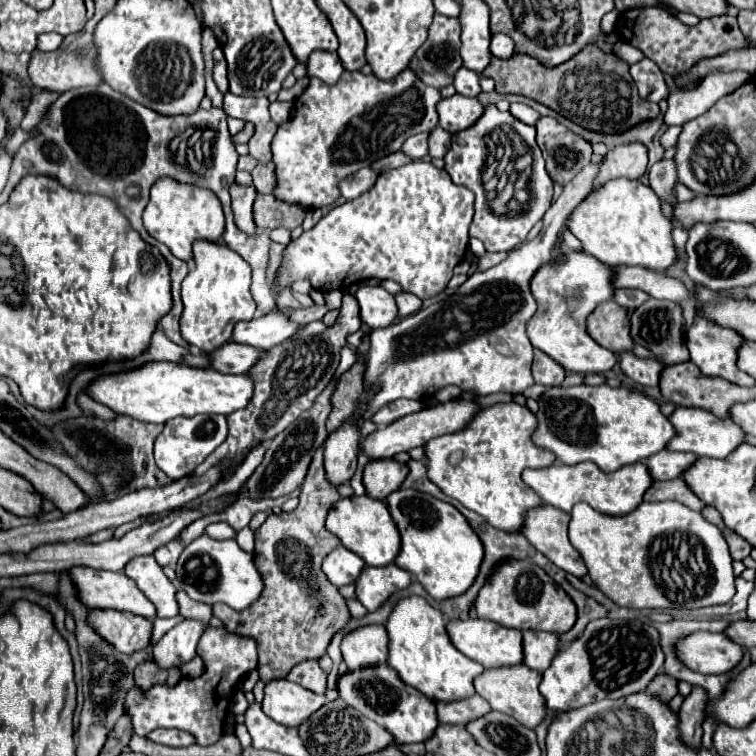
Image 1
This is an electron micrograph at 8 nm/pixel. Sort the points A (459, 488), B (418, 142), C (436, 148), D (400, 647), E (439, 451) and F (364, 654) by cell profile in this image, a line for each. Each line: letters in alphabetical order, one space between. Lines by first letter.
A E
B
C
D
F

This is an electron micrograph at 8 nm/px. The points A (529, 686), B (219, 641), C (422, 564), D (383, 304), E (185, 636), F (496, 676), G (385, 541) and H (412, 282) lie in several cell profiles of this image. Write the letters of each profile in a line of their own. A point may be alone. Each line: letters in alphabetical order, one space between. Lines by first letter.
A F
B
C
D
E
G
H

